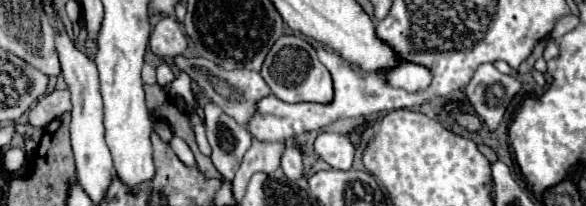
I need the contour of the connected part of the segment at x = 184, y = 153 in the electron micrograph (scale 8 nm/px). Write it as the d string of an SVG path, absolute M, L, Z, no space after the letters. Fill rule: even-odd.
M172 137L170 147L172 147L172 151L178 155L178 159L180 159L182 163L186 163L188 167L194 167L194 165L196 165L194 153L190 151L190 147L188 147L188 143L186 143L184 139L180 139L180 137Z

